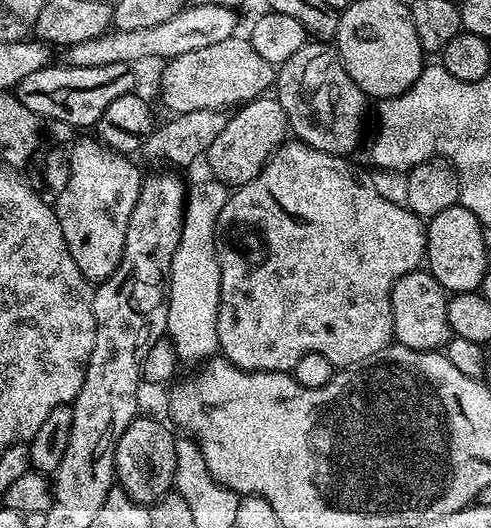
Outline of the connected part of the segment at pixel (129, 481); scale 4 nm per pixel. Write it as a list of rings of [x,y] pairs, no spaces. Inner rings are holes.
[[[144,414],[137,415],[130,426],[126,426],[122,438],[118,438],[114,454],[119,487],[134,502],[145,506],[151,506],[156,500],[171,493],[176,482],[177,437],[172,436],[173,429],[165,424],[159,424]]]

